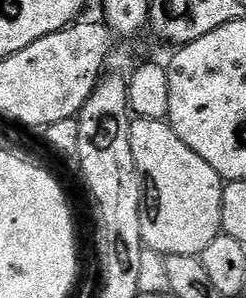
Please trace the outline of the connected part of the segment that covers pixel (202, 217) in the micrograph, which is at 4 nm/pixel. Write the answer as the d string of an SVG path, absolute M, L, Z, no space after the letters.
M135 118L131 123L129 132L129 144L133 148L133 160L137 164L142 181L145 183L143 191L143 207L141 208L141 236L146 249L155 250L164 256L168 254L193 254L198 256L221 232L221 192L223 191L224 179L220 178L219 173L166 121L157 118Z

